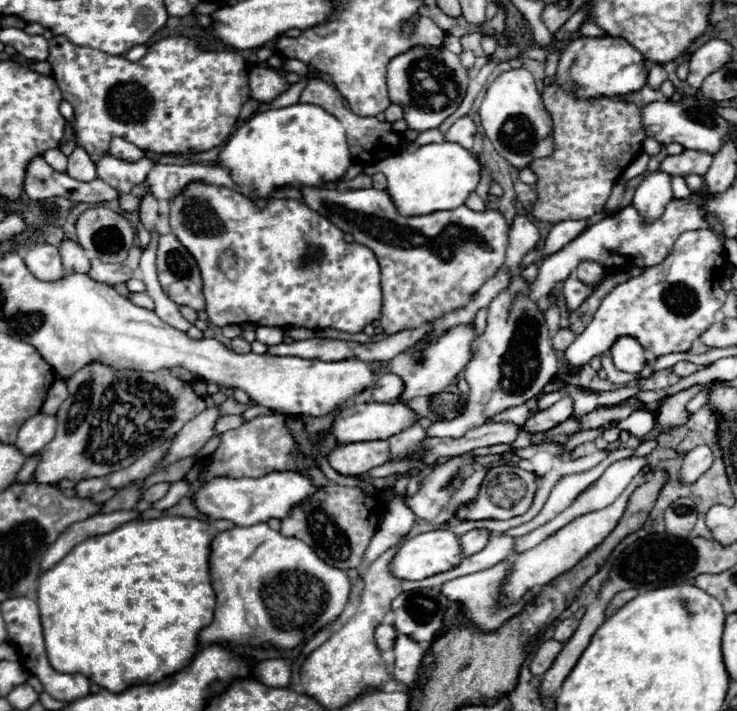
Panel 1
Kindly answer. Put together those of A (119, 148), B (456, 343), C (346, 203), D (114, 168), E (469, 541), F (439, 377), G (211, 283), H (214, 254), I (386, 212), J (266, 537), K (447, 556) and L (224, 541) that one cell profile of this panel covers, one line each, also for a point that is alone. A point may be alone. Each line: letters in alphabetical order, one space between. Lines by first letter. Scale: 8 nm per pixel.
A
B F
C I
D
E
G H
J L
K

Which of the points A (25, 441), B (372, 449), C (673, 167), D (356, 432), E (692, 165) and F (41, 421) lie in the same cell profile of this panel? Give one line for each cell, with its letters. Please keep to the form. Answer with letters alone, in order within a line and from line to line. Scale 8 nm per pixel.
A F
B
C E
D

